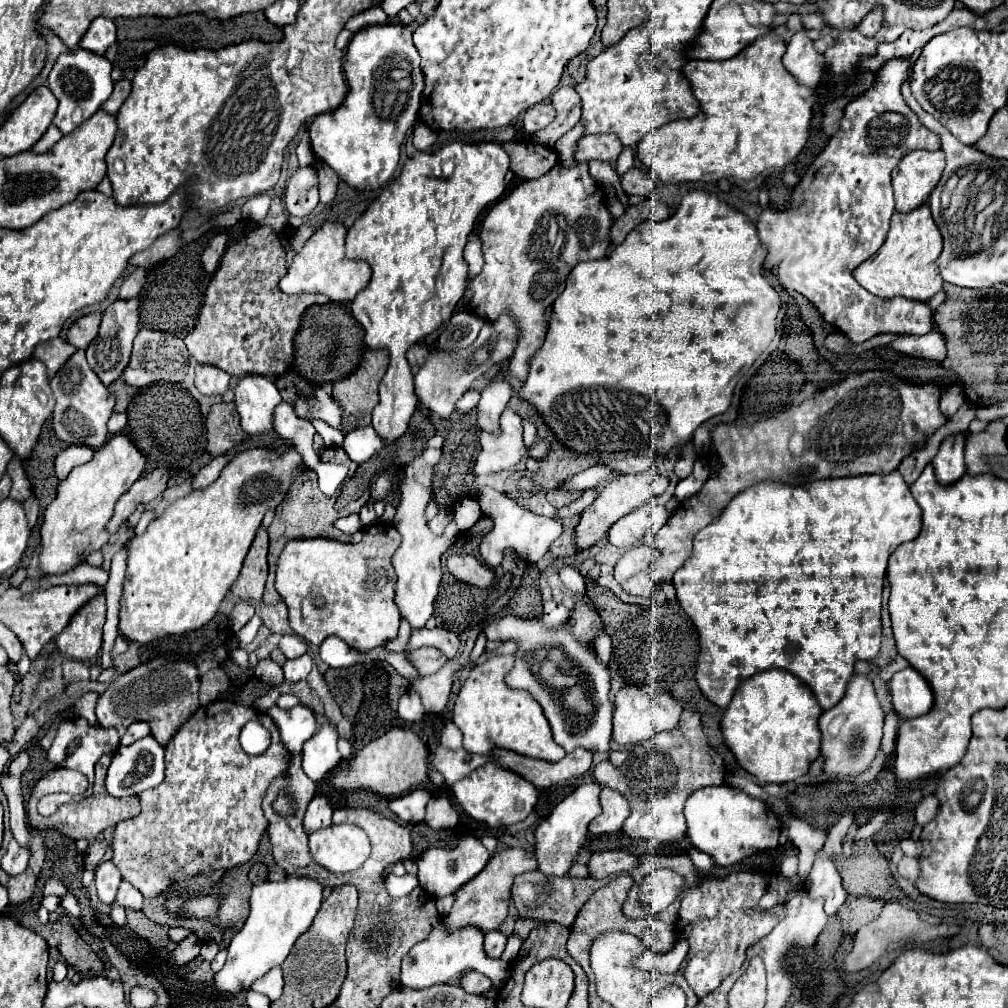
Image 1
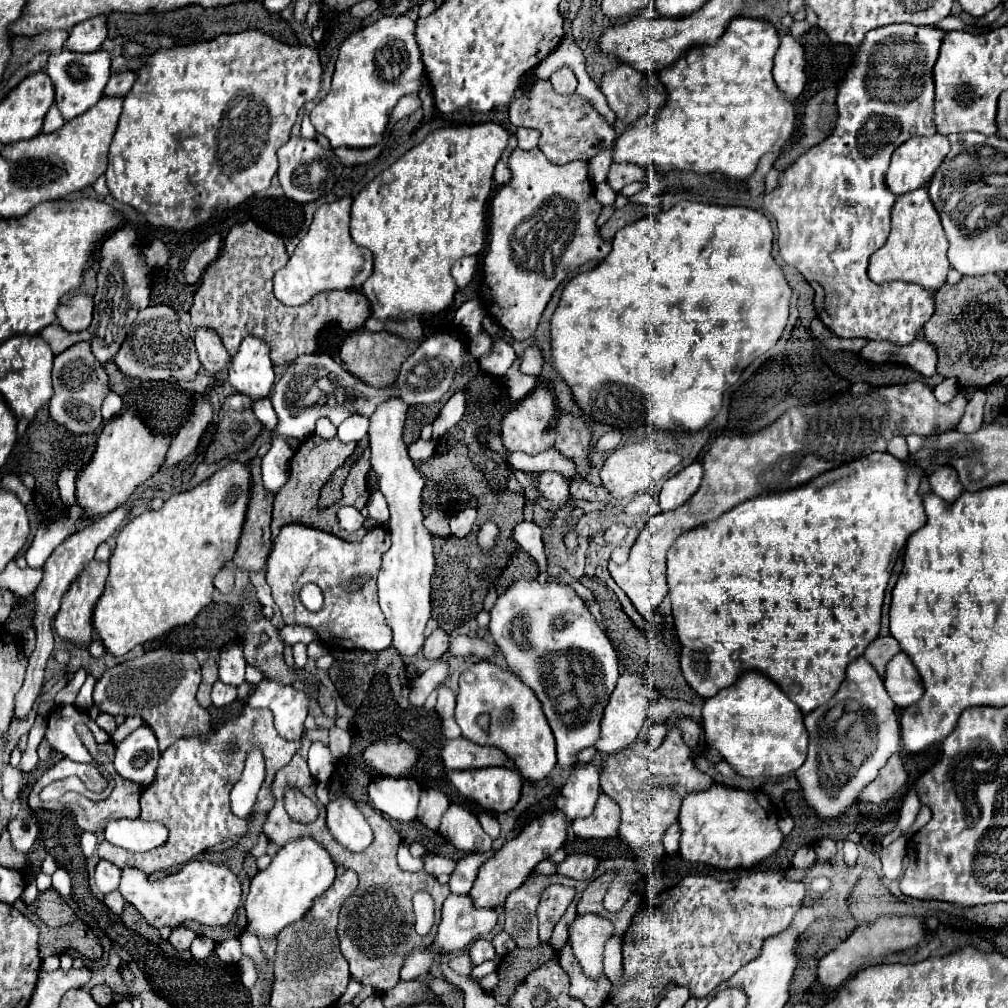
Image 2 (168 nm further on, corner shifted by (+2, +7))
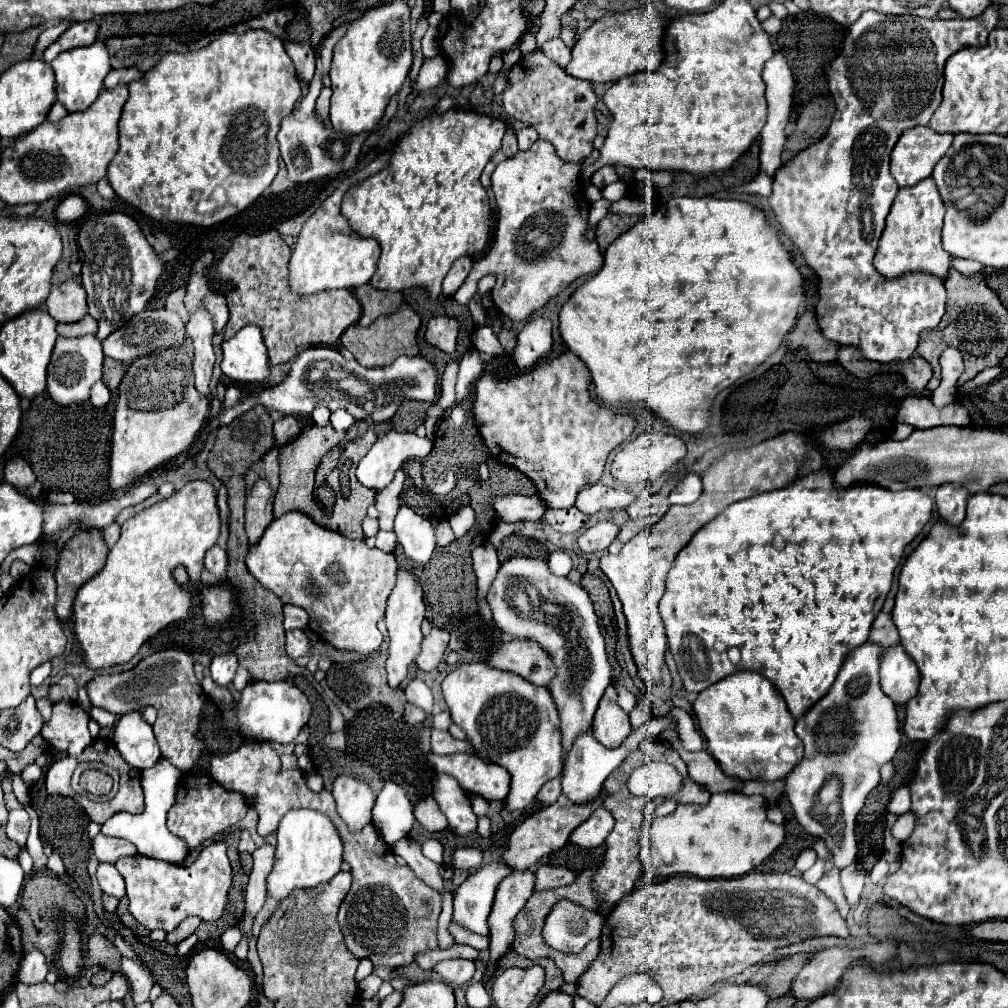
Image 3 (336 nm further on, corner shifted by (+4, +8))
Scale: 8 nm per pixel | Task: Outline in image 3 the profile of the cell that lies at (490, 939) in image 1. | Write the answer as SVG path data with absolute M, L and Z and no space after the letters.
M457 958L457 960L443 960L441 964L437 964L435 970L451 986L463 986L463 984L471 982L477 966L475 966L475 960L459 960Z

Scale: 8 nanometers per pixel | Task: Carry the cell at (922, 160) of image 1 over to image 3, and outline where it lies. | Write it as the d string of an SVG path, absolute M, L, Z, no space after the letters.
M915 126L899 136L891 152L891 176L905 188L929 178L935 164L945 156L953 134L933 132L929 126Z

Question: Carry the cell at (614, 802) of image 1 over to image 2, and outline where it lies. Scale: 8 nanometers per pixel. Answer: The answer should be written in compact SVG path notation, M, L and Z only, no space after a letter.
M605 793L599 795L593 813L585 819L573 821L573 833L581 839L607 839L615 837L619 829L619 805Z

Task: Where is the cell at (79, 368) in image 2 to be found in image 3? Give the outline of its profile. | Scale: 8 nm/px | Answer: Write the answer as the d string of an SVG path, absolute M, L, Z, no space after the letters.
M81 336L81 338L57 338L53 356L47 368L47 392L51 394L53 402L59 406L83 404L89 400L89 392L95 382L103 378L103 352L101 342L95 336Z

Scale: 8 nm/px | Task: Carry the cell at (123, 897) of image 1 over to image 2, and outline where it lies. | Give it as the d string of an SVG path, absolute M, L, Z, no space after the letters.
M189 861L179 873L167 875L163 879L151 881L147 873L135 867L123 869L121 895L125 901L135 905L135 909L153 927L179 927L187 921L197 921L201 925L227 925L241 903L241 885L237 875L213 861Z

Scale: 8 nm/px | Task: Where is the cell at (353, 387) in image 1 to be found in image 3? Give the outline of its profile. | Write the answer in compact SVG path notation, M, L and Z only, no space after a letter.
M405 304L399 312L385 316L387 318L387 332L385 332L385 320L377 318L371 326L363 328L359 324L353 324L347 328L347 332L341 336L341 344L357 358L357 362L365 368L385 368L397 360L397 356L407 354L407 356L417 356L419 346L417 346L417 330L419 330L419 316Z

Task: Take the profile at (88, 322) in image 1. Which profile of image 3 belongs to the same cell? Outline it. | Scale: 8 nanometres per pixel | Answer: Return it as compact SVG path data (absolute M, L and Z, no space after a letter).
M75 280L57 284L51 288L45 308L55 322L63 322L63 324L79 322L83 316L87 316L85 288Z

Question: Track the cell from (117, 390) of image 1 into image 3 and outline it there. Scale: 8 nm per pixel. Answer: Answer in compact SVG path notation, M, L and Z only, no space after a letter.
M105 358L105 364L103 364L103 382L105 382L111 390L117 390L117 388L119 388L125 372L127 372L127 364L117 364L115 360Z

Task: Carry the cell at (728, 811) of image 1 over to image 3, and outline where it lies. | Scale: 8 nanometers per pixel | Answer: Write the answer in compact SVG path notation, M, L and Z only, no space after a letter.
M739 792L711 794L707 804L679 804L677 810L665 818L651 816L651 802L645 808L649 824L641 834L641 860L643 866L655 870L657 874L695 874L697 878L739 878L751 868L761 864L771 856L785 838L783 826L767 820L767 802L763 796L745 796Z

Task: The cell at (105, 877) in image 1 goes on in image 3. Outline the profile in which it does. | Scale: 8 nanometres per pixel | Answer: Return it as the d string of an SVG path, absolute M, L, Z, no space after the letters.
M99 864L97 882L99 882L101 890L109 896L121 898L125 894L125 882L123 882L123 876L117 872L115 864Z

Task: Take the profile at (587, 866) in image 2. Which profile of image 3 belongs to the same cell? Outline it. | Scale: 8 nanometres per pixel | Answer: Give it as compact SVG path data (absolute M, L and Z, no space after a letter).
M539 866L537 870L537 882L535 890L545 888L557 888L557 886L569 886L577 880L577 874L563 868L563 866Z

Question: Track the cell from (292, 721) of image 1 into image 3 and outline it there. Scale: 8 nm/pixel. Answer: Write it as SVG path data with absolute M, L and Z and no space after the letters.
M249 682L247 688L241 692L241 700L237 704L237 714L225 714L223 724L229 730L235 730L243 736L253 736L255 740L277 740L277 742L291 742L299 730L311 718L311 702L307 696L293 684L287 682Z

